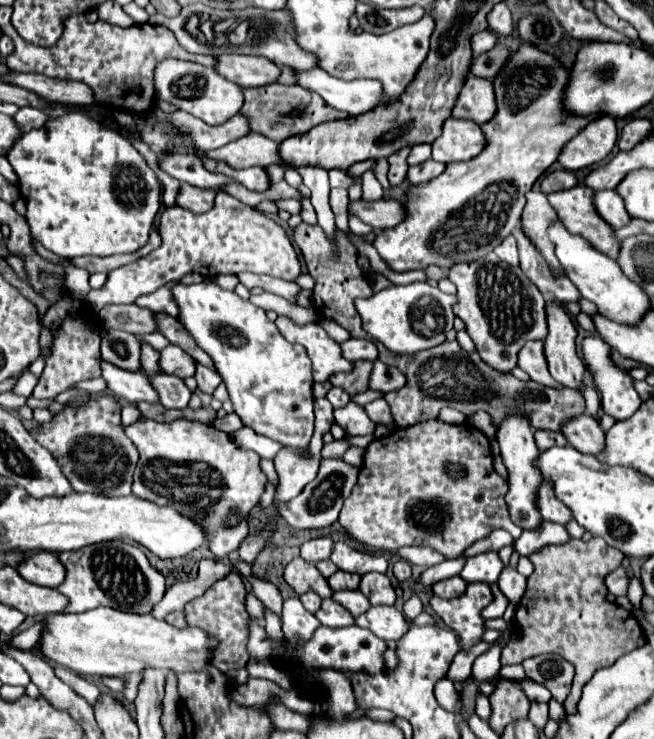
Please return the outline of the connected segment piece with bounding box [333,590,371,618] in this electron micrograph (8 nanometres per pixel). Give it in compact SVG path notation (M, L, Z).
M347 590L347 592L335 592L333 598L343 604L355 618L361 616L363 612L367 612L367 608L371 606L371 602L367 600L367 596L363 596L359 590Z

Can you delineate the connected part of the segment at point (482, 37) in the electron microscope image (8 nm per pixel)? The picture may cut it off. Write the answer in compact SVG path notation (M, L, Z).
M491 30L477 32L477 34L471 38L471 48L473 48L475 54L481 54L481 52L485 52L485 50L491 50L495 44L497 44L497 36L495 36Z

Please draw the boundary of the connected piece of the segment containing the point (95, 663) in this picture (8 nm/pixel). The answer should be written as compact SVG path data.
M93 608L83 614L51 614L43 618L43 634L39 640L39 652L43 658L61 664L81 676L123 676L127 672L141 672L143 668L161 668L173 672L201 670L215 648L211 640L199 628L175 628L153 616L139 616L131 612L119 612L113 608Z

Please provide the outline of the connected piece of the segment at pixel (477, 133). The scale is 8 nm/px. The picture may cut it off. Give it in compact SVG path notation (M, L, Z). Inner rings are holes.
M449 118L443 122L441 136L431 144L433 158L449 164L457 160L471 160L485 146L481 128L473 120Z

